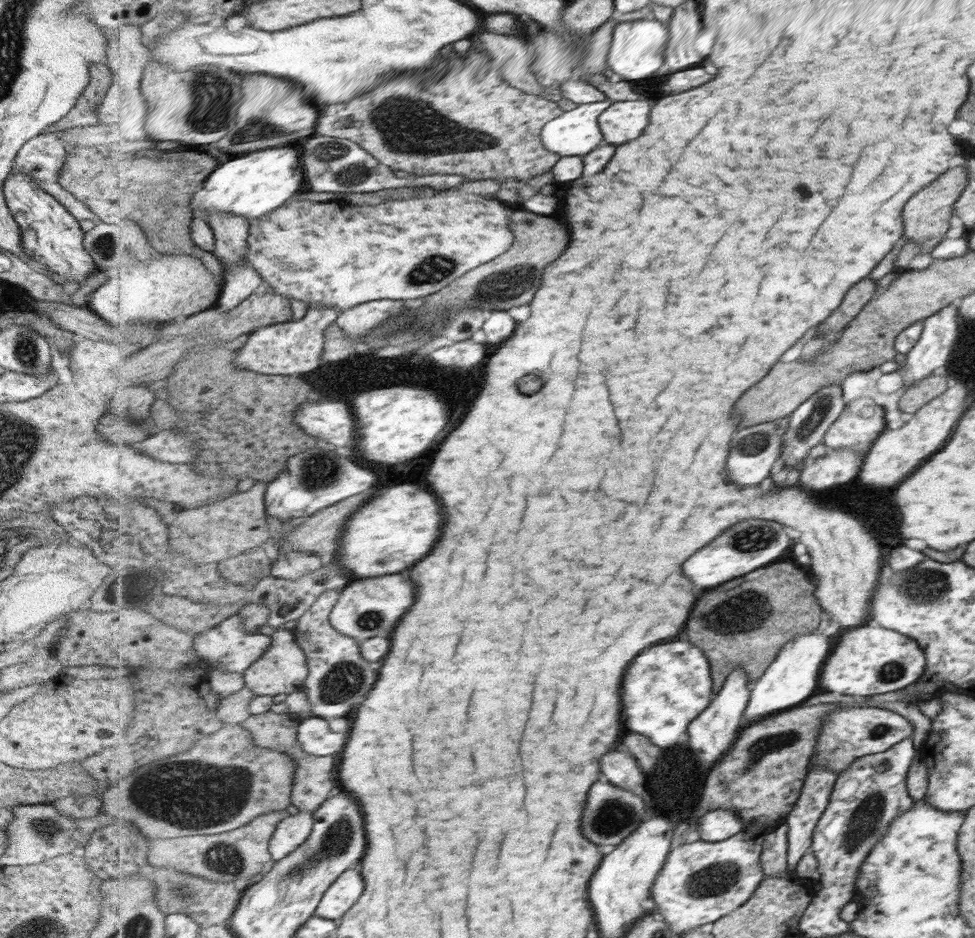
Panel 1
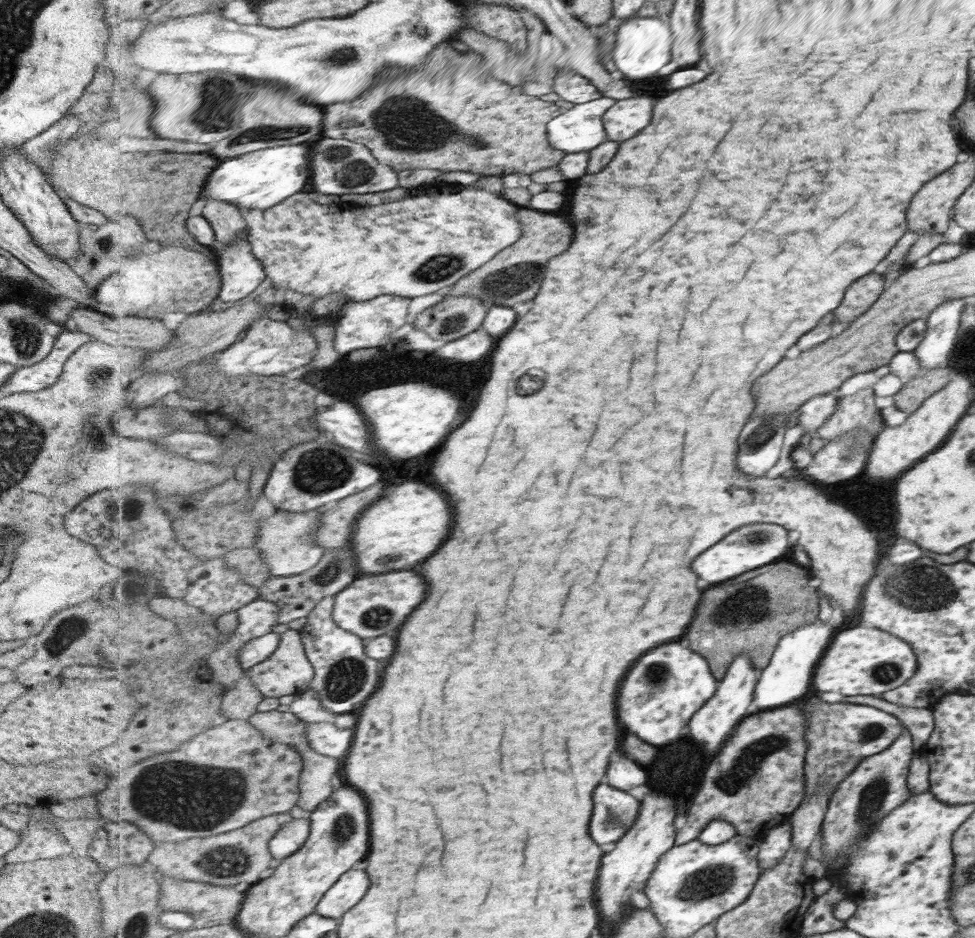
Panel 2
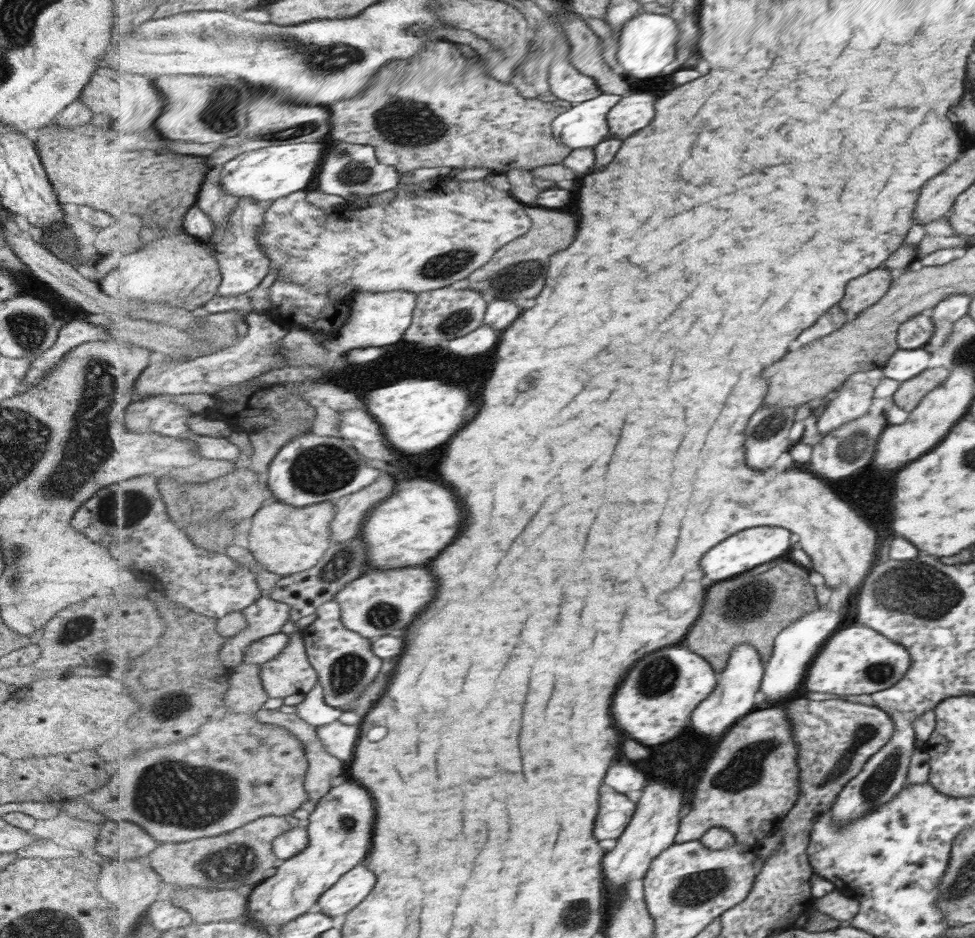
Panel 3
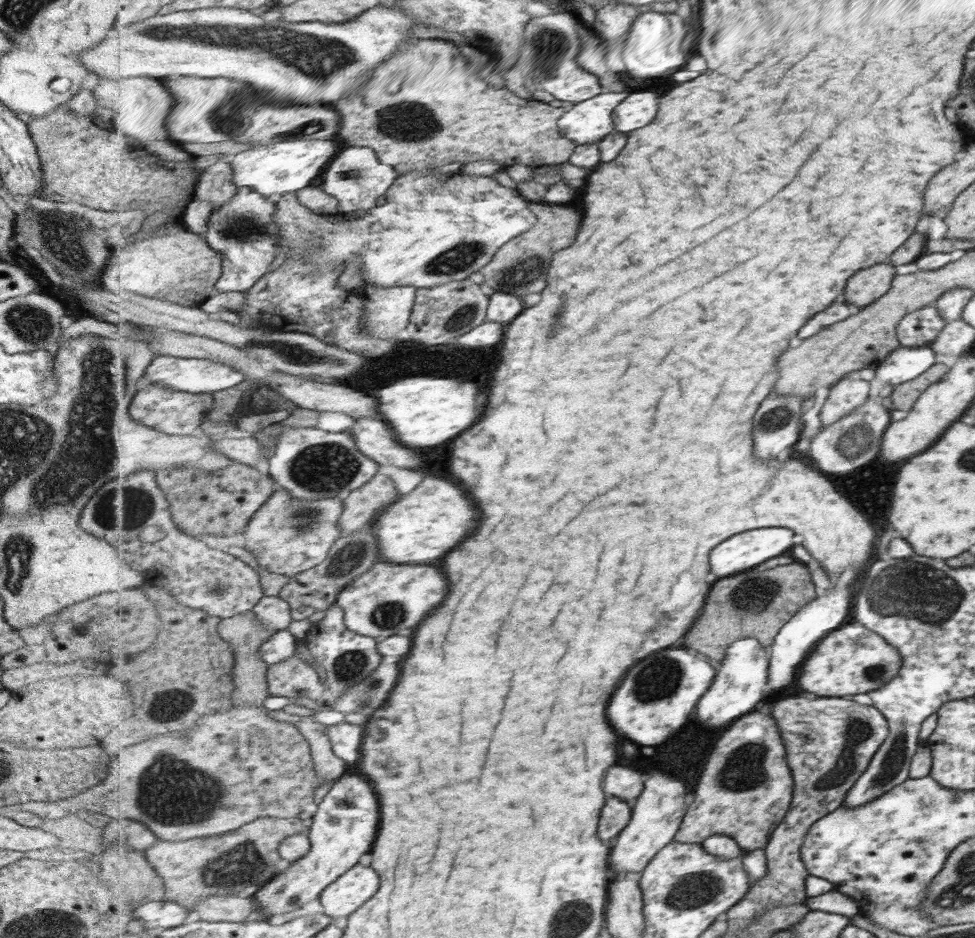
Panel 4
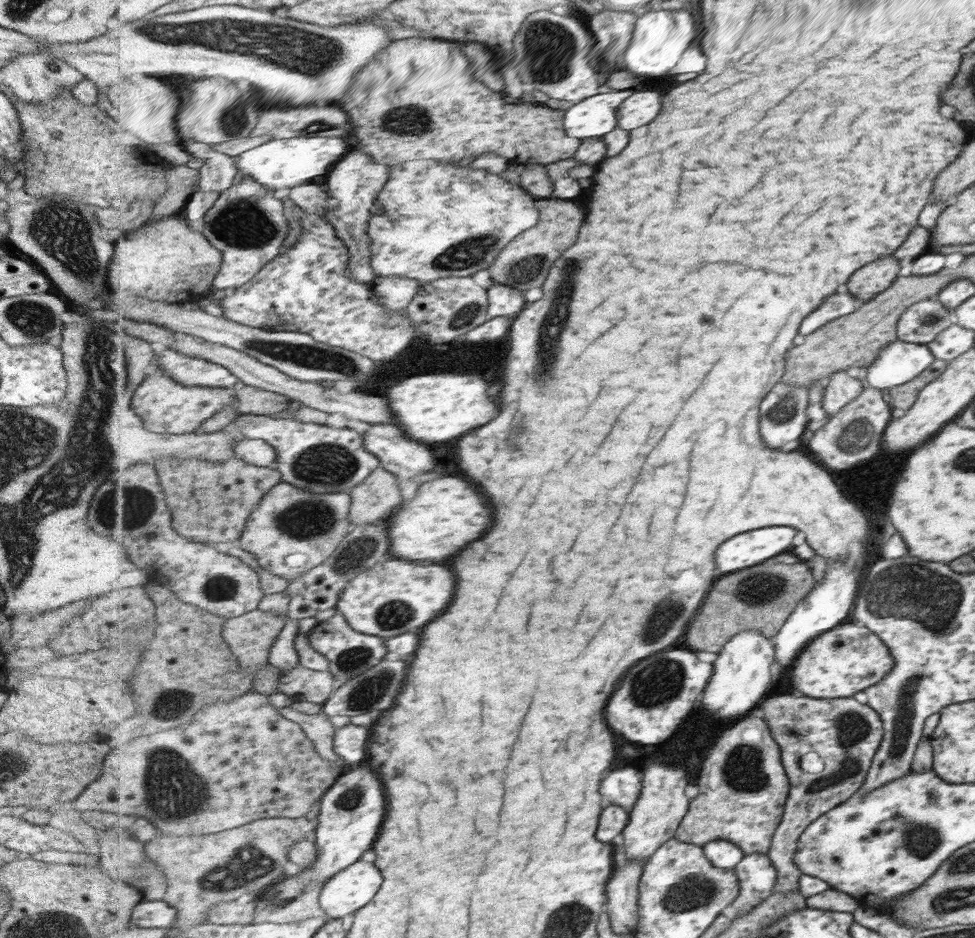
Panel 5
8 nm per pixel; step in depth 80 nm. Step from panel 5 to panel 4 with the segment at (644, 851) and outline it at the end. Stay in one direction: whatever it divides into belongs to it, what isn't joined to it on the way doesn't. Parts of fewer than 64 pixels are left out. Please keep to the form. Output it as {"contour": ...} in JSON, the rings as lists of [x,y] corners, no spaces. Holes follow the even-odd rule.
{"contour":[[[665,772],[651,774],[638,803],[632,807],[629,825],[621,831],[612,847],[611,868],[615,877],[629,873],[641,874],[662,848],[677,840],[683,816],[687,812],[685,794],[685,784],[677,776],[669,776]]]}

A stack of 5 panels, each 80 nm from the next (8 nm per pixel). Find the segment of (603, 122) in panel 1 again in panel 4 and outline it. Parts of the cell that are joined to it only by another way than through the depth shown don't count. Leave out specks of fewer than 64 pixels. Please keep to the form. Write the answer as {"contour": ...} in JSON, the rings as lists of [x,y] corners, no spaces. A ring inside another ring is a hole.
{"contour":[[[631,92],[614,112],[619,132],[633,132],[651,124],[659,110],[659,96],[655,92]]]}

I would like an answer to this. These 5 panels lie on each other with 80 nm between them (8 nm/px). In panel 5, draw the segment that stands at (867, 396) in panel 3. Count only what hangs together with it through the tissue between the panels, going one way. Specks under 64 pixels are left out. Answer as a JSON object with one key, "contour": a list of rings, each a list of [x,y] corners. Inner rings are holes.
{"contour":[[[845,370],[831,373],[821,401],[826,418],[834,415],[845,403],[859,395],[862,388],[863,384],[849,377]]]}

